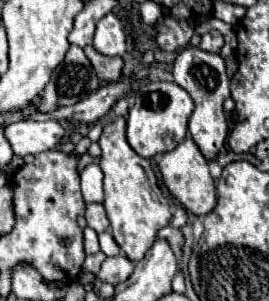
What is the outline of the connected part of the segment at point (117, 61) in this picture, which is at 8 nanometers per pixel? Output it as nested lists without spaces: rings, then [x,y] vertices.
[[[87,45],[83,51],[89,57],[91,65],[95,67],[95,71],[97,71],[97,75],[103,83],[111,83],[111,81],[117,81],[121,77],[121,69],[123,69],[123,59],[121,57],[101,55],[93,49],[93,45]]]

